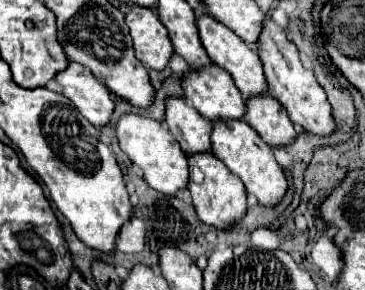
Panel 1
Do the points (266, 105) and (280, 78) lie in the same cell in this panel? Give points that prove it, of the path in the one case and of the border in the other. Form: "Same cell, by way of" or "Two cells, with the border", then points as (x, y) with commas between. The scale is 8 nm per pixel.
Two cells, with the border (269, 95), (273, 96), (284, 106), (290, 120), (296, 126)

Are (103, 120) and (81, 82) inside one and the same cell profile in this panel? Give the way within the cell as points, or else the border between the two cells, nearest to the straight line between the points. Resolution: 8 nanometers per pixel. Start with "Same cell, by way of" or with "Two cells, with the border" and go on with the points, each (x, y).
Same cell, by way of (91, 113), (91, 103)

